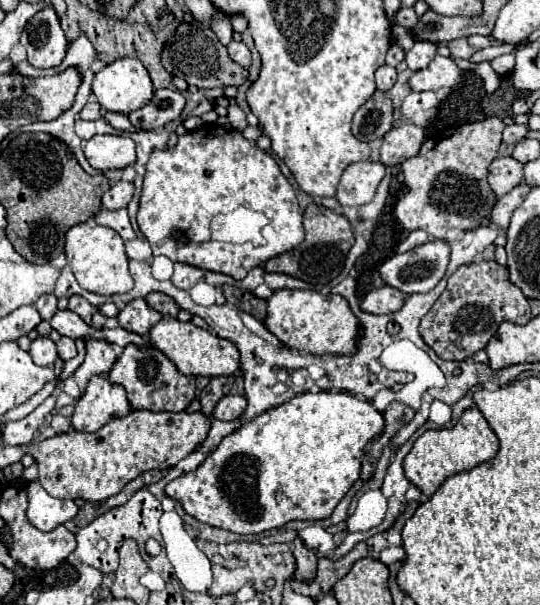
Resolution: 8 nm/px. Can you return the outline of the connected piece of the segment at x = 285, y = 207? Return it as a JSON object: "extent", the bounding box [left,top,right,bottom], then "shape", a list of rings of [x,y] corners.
{"extent":[137,124,305,280],"shape":[[[205,124],[197,132],[179,136],[175,148],[151,152],[137,224],[149,240],[153,256],[163,254],[173,262],[191,264],[243,280],[251,268],[289,252],[303,242],[305,232],[301,220],[303,216],[295,192],[279,170],[275,158],[265,150],[259,150],[253,140],[245,140],[237,130],[225,130],[219,124]]]}

